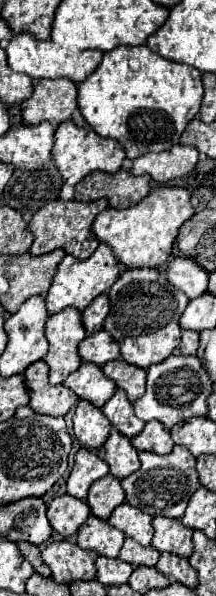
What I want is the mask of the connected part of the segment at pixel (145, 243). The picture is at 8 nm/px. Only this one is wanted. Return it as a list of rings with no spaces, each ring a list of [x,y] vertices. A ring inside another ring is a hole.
[[[159,187],[153,189],[141,203],[129,209],[105,209],[95,217],[91,233],[101,243],[109,245],[115,257],[127,267],[159,267],[171,251],[181,225],[193,215],[191,195],[181,187]]]

